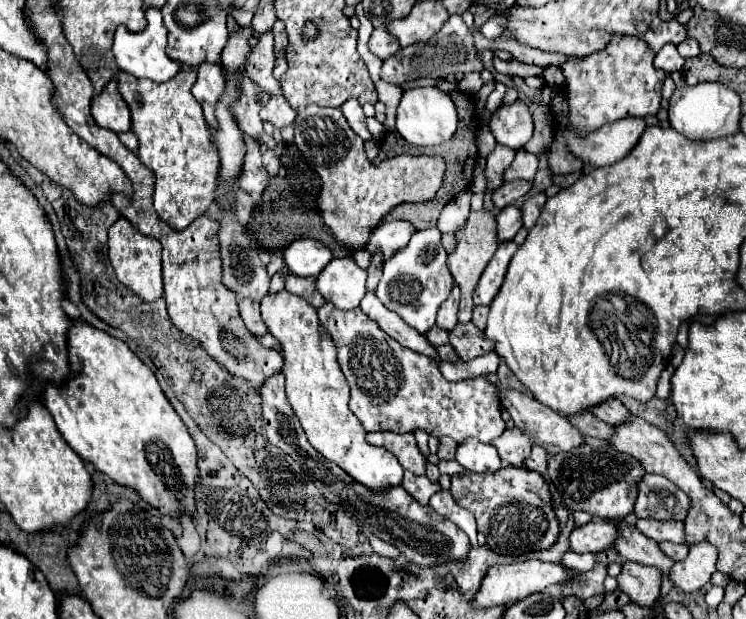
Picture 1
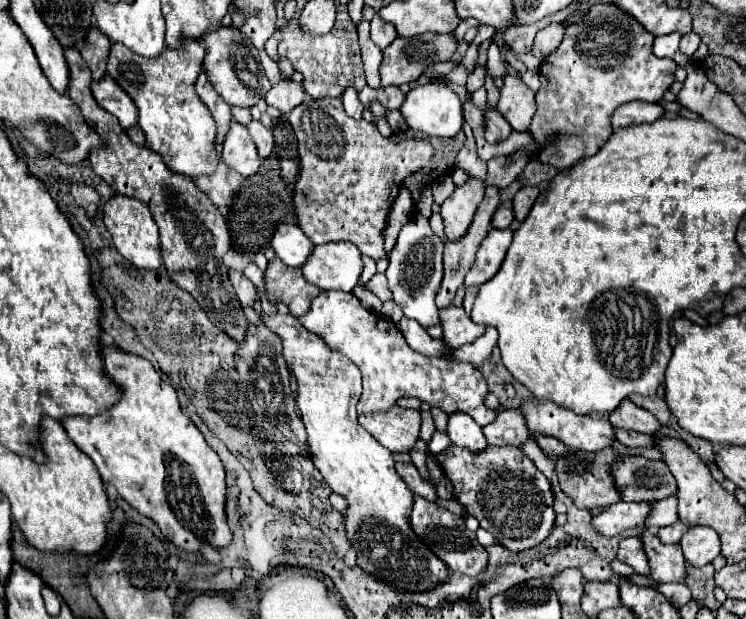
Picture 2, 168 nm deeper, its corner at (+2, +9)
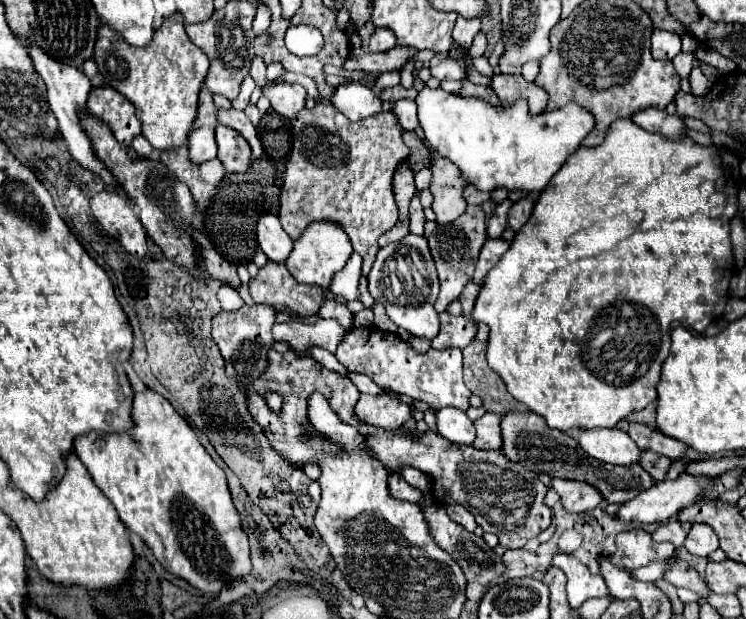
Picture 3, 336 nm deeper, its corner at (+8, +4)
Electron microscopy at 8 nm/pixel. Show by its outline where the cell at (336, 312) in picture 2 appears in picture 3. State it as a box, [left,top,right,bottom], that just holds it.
[317,301,471,411]

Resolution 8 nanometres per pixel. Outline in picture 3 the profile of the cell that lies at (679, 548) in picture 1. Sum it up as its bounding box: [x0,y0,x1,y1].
[651,519,691,547]

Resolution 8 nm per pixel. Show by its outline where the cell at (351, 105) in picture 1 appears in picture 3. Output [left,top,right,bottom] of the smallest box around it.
[331,85,381,121]

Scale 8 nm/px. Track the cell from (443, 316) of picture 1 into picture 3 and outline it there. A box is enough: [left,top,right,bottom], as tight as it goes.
[427,205,487,313]

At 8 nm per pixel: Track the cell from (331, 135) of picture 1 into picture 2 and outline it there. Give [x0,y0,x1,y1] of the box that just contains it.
[289,98,433,260]

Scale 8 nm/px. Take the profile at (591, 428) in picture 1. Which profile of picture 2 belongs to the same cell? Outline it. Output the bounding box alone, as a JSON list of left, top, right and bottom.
[617,430,653,448]

